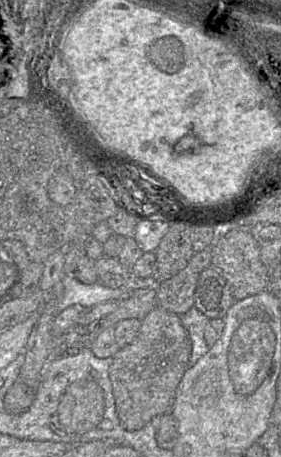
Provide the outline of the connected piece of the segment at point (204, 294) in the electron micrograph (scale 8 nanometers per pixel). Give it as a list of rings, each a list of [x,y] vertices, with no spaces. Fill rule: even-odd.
[[[213,266],[204,269],[194,292],[194,306],[210,319],[224,319],[234,304],[232,290],[223,275]]]

